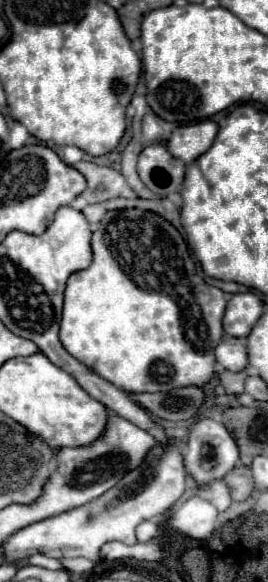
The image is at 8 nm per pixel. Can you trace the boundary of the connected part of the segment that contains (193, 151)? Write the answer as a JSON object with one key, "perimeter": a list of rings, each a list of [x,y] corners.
{"perimeter":[[[203,119],[193,125],[179,125],[171,133],[167,149],[173,157],[179,157],[189,165],[211,147],[215,135],[217,135],[217,123],[213,123],[211,119]]]}

